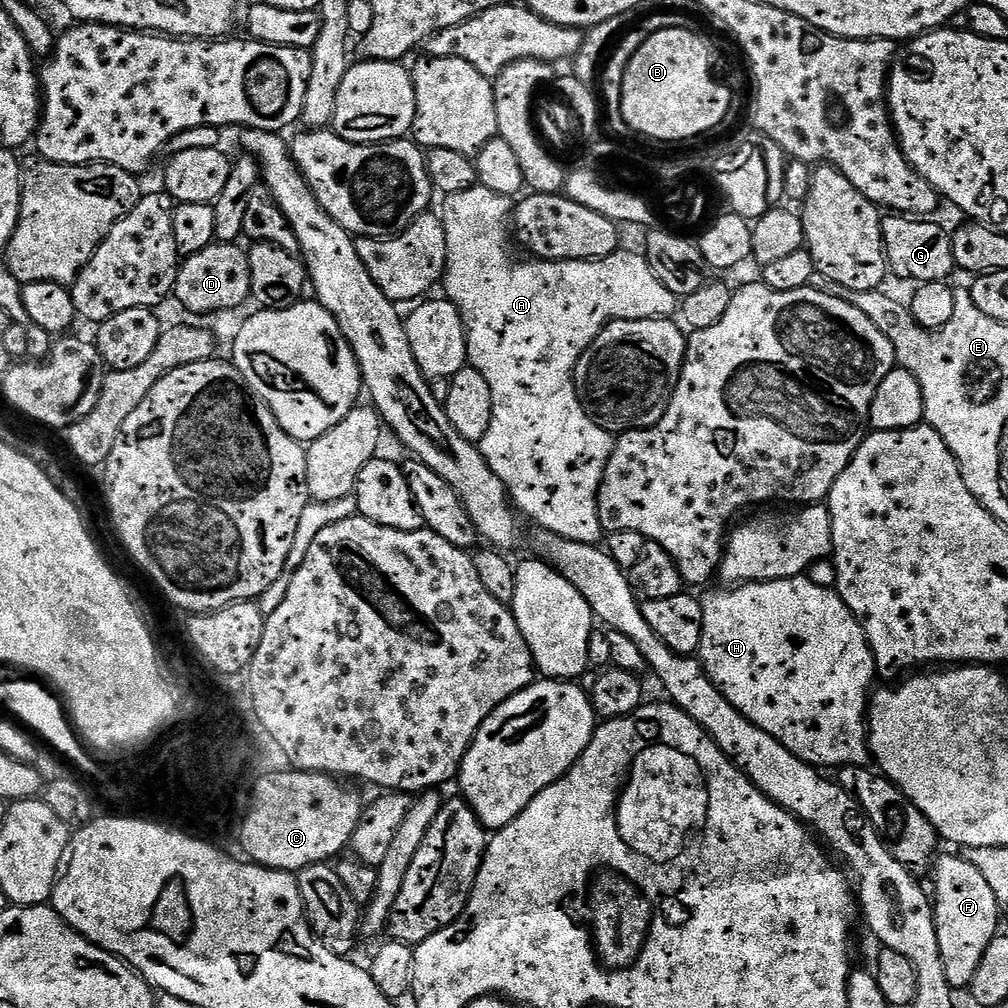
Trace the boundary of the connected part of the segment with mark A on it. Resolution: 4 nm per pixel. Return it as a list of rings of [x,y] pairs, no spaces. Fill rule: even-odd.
[[[479,186],[470,190],[462,190],[462,194],[443,197],[444,212],[442,219],[446,230],[446,246],[448,247],[448,263],[442,277],[443,295],[462,314],[462,322],[468,339],[468,364],[490,385],[490,398],[492,399],[492,417],[490,418],[490,430],[478,441],[480,453],[486,458],[490,470],[503,482],[511,503],[521,513],[524,512],[537,525],[537,529],[545,532],[553,532],[567,540],[582,542],[583,544],[599,545],[602,540],[602,529],[600,526],[600,515],[598,514],[598,494],[600,483],[606,470],[606,462],[610,462],[610,454],[614,443],[613,433],[606,431],[601,424],[589,416],[576,392],[576,364],[580,356],[598,338],[598,334],[612,320],[658,320],[661,318],[672,318],[678,312],[678,297],[650,270],[647,259],[636,252],[624,252],[617,250],[601,260],[538,260],[533,259],[532,264],[511,264],[500,251],[504,248],[508,236],[510,240],[510,217],[514,212],[514,204],[509,197],[502,194],[494,194],[494,190],[486,190]]]

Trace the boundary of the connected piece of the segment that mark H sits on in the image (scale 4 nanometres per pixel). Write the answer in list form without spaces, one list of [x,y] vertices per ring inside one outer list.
[[[807,575],[795,576],[789,580],[763,580],[753,584],[737,584],[735,586],[725,587],[725,592],[712,592],[708,597],[702,600],[702,642],[698,659],[704,665],[704,673],[712,679],[714,686],[754,726],[766,730],[790,754],[802,758],[802,762],[815,766],[817,769],[833,768],[839,770],[845,766],[864,766],[869,763],[870,753],[868,751],[868,706],[870,703],[870,693],[873,691],[874,683],[872,679],[877,679],[876,660],[872,656],[872,648],[868,645],[866,634],[860,625],[860,619],[848,609],[846,602],[841,598],[839,592],[831,587],[823,588],[820,584],[808,580]]]

